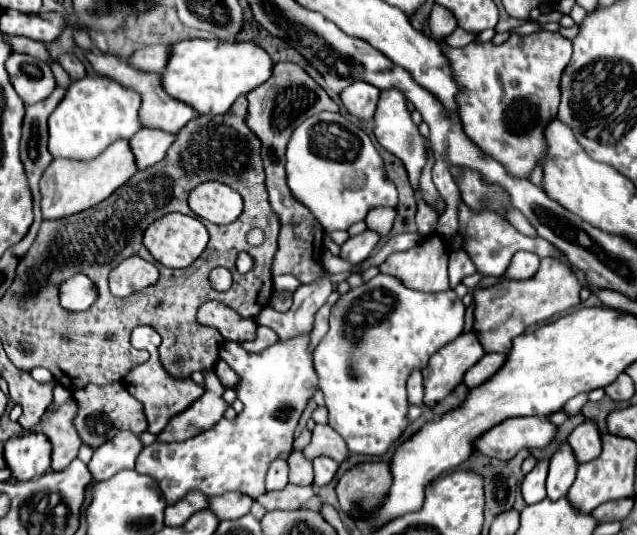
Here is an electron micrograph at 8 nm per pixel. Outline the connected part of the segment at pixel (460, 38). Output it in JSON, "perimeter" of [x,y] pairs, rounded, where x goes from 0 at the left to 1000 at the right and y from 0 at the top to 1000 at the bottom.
{"perimeter":[[[717,52],[708,67],[702,67],[702,82],[705,86],[714,86],[714,90],[727,90],[727,86],[746,79],[746,71],[749,71],[749,62],[733,60],[725,52]]]}

